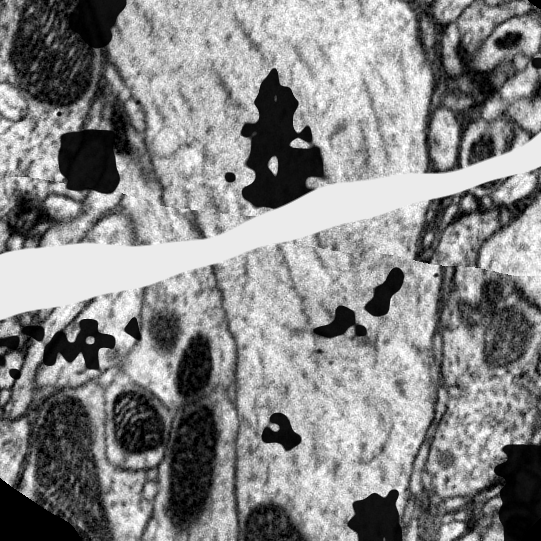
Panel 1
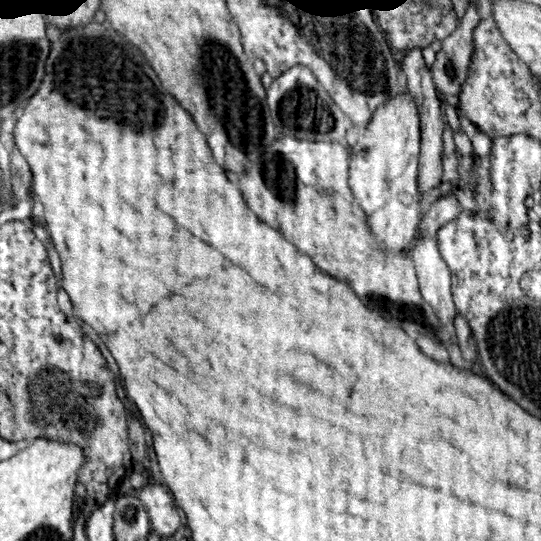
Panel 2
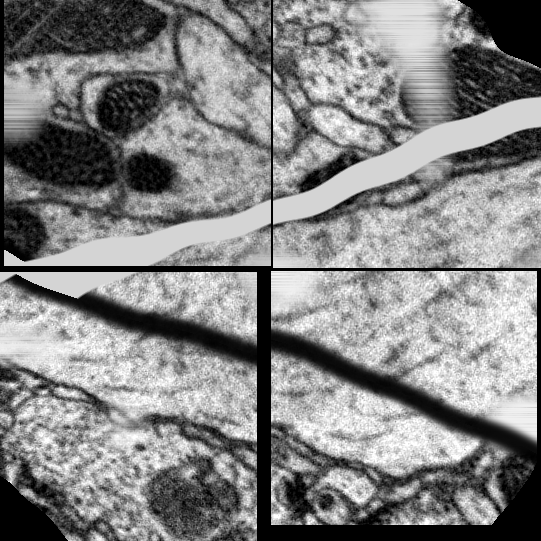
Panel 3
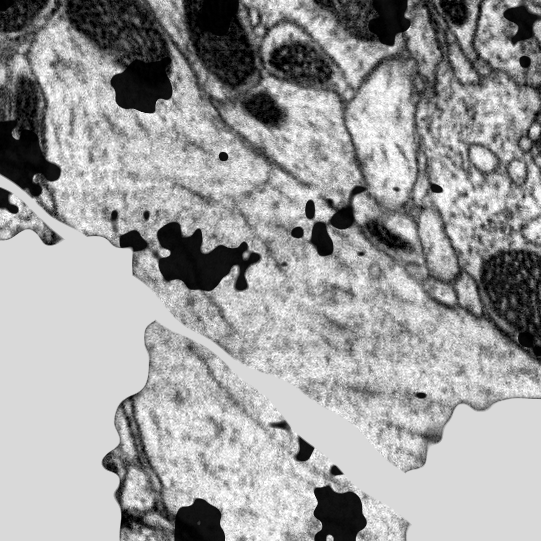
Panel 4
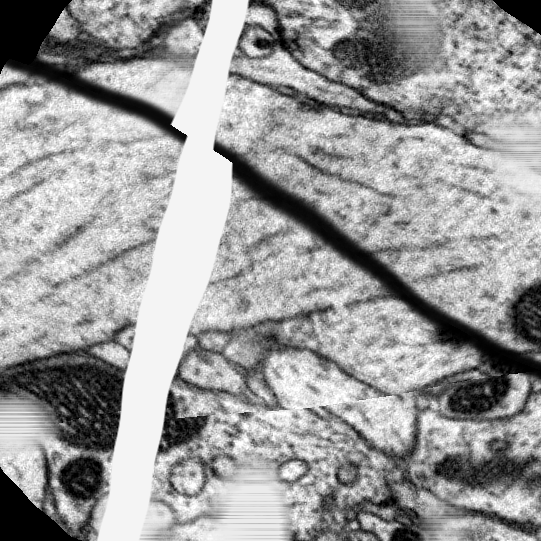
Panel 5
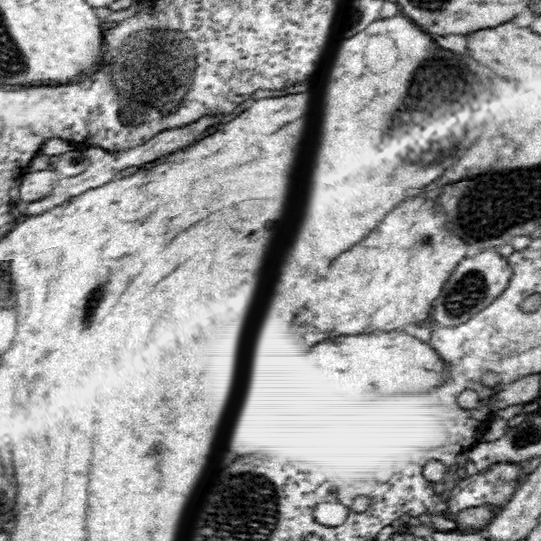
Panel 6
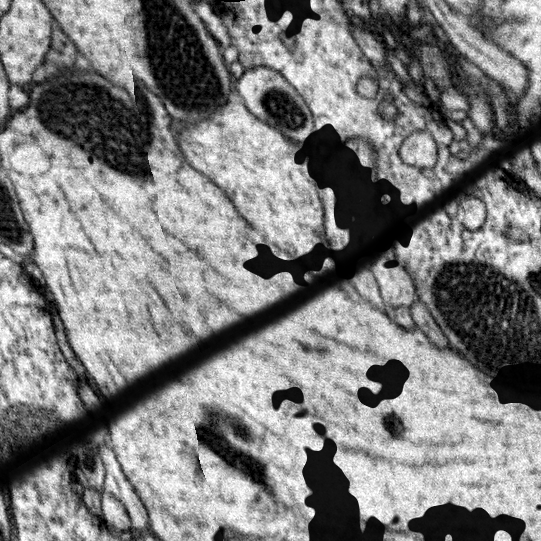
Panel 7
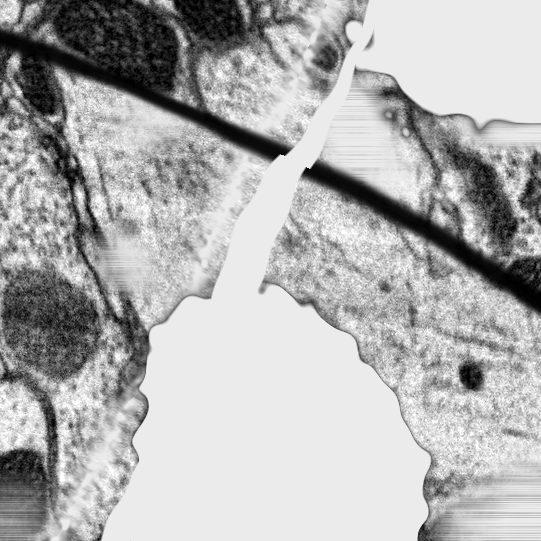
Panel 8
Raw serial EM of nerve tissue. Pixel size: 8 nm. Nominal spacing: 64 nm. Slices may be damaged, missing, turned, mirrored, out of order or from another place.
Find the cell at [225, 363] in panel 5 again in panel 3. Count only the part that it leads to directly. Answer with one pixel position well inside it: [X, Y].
[337, 122]

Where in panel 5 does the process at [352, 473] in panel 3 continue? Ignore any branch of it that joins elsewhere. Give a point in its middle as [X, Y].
[186, 39]

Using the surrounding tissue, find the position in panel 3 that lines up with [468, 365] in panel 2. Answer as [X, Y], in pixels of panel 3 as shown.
[435, 176]

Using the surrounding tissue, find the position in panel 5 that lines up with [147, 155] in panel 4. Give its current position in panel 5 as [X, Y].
[463, 250]

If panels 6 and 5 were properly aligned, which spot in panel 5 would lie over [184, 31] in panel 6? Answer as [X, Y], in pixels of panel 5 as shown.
[448, 28]

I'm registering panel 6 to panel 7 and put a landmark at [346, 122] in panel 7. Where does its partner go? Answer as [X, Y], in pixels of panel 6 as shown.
[452, 355]

